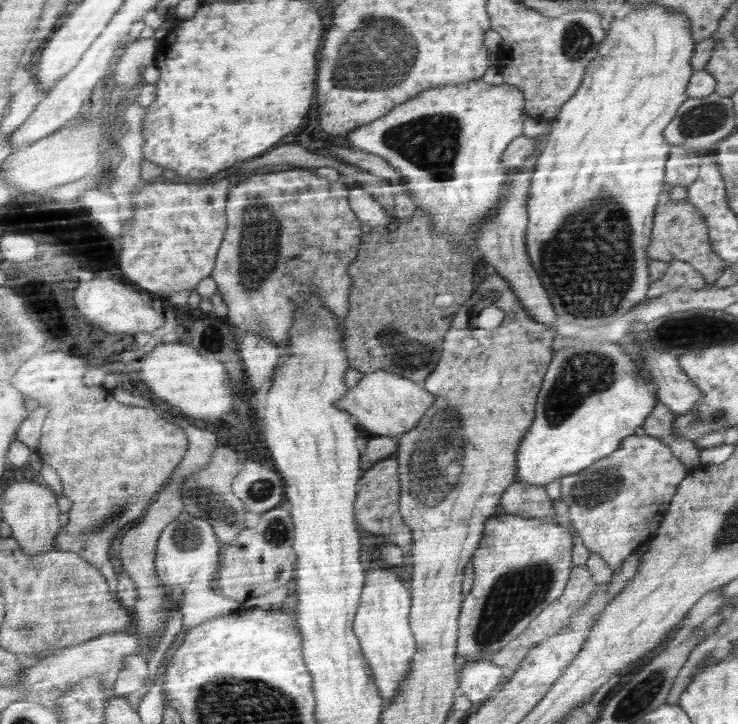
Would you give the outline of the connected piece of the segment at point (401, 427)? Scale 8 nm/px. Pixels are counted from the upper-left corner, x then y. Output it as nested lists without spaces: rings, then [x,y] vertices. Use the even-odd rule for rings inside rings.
[[[376,370],[364,374],[360,382],[350,388],[350,392],[346,392],[340,400],[334,402],[334,406],[354,415],[358,424],[368,432],[380,436],[398,437],[414,429],[435,401],[437,401],[436,395],[427,391],[422,384],[403,378],[401,375]]]

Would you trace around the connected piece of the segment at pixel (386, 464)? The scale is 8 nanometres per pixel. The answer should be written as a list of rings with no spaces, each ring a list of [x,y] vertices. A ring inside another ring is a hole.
[[[393,456],[372,465],[362,480],[358,481],[358,498],[356,504],[358,526],[364,533],[383,535],[386,541],[408,549],[413,542],[410,527],[402,519],[399,509],[400,483],[398,462]]]

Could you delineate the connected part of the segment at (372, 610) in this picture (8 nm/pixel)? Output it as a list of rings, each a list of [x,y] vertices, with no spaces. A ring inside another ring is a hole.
[[[368,557],[368,570],[366,587],[361,593],[358,611],[353,622],[353,632],[358,640],[360,651],[369,663],[370,670],[373,671],[374,682],[377,683],[378,694],[382,696],[385,706],[390,705],[394,698],[398,697],[400,686],[406,680],[406,674],[409,674],[410,662],[413,661],[417,653],[417,642],[414,639],[412,626],[408,624],[408,614],[410,614],[410,592],[406,586],[392,574],[382,568],[382,562],[374,560],[374,557]]]

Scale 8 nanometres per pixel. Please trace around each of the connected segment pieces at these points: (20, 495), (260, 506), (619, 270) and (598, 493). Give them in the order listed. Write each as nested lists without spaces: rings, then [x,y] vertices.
[[[27,473],[19,475],[3,494],[5,522],[11,525],[17,541],[22,549],[36,557],[40,553],[56,551],[56,537],[64,527],[65,515],[62,513],[59,496],[49,485],[42,486],[38,479],[30,477]]]
[[[254,460],[243,463],[232,487],[233,493],[245,503],[246,512],[262,514],[280,505],[285,496],[282,475]]]
[[[650,1],[640,9],[632,9],[621,19],[612,19],[608,29],[606,40],[600,42],[598,56],[590,63],[586,69],[585,80],[582,81],[581,88],[577,93],[561,107],[561,112],[557,118],[550,122],[550,134],[547,136],[544,148],[538,156],[535,172],[530,180],[530,194],[528,194],[528,225],[526,232],[526,253],[532,261],[534,271],[540,277],[542,288],[549,296],[550,304],[556,314],[560,314],[566,322],[580,324],[582,328],[594,328],[594,326],[604,326],[612,324],[618,316],[628,312],[638,302],[646,301],[648,298],[648,258],[646,258],[646,248],[648,238],[650,238],[650,228],[652,228],[652,218],[662,186],[664,186],[664,162],[670,154],[670,142],[664,136],[664,131],[669,127],[669,123],[677,116],[681,106],[689,100],[686,94],[686,86],[690,82],[690,76],[694,74],[694,68],[690,65],[690,58],[694,57],[697,42],[692,37],[692,23],[686,13],[666,9],[664,5]]]
[[[634,434],[626,438],[620,448],[614,450],[614,453],[609,454],[608,457],[601,458],[600,461],[594,462],[594,464],[577,473],[560,478],[560,500],[568,505],[568,520],[572,522],[575,533],[582,538],[584,546],[586,546],[589,551],[594,552],[594,554],[598,554],[613,572],[618,572],[622,568],[622,561],[626,560],[626,557],[629,557],[642,543],[649,542],[656,536],[657,530],[661,528],[661,522],[664,520],[665,513],[669,512],[670,502],[673,500],[673,497],[676,496],[677,489],[680,488],[681,482],[684,481],[690,473],[690,468],[687,467],[677,455],[674,455],[670,447],[666,446],[661,439],[653,436]]]

